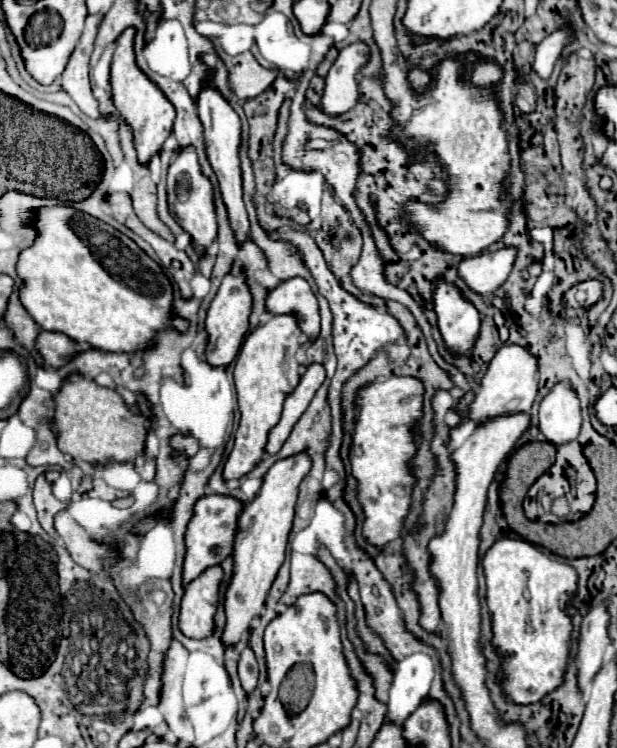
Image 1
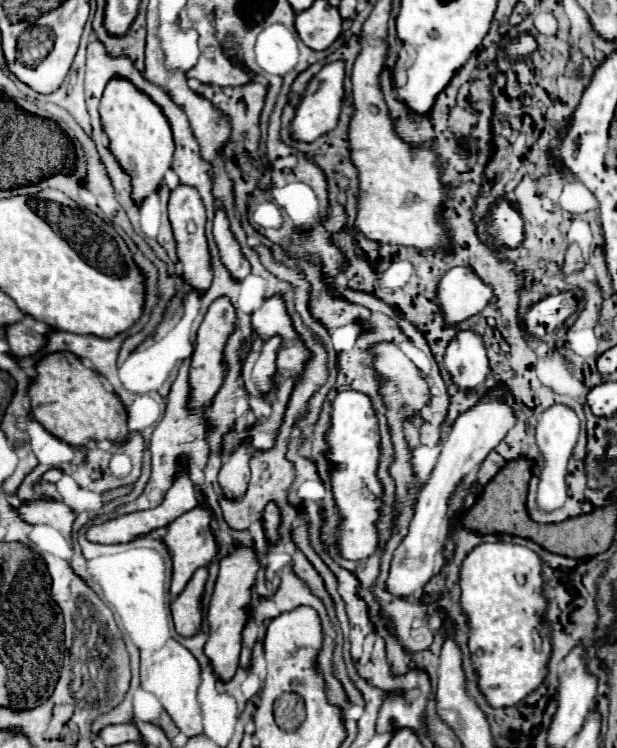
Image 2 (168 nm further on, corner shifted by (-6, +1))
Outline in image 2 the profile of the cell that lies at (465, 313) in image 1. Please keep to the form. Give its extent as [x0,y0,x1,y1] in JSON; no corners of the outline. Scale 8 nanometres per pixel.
[444,331,490,391]

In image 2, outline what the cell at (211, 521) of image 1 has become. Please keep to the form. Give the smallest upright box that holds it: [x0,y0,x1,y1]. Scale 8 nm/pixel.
[162,507,218,597]

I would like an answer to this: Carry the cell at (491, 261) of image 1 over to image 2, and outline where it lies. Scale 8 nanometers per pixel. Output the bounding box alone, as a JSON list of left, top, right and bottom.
[436,267,492,329]

